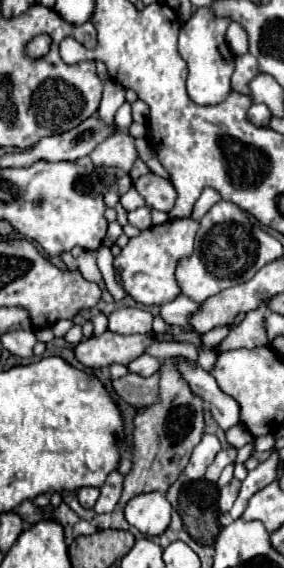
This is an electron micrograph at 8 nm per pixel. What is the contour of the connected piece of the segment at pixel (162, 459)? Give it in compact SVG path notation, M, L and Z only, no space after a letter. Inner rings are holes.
M173 356L173 358L161 360L159 396L151 406L143 408L133 420L133 424L135 424L133 468L125 476L121 504L125 504L129 498L133 498L135 494L141 494L141 492L151 492L151 490L167 492L167 488L185 470L185 466L189 464L193 448L203 438L203 432L205 432L203 400L183 380L181 372L179 372L181 362L187 362L189 366L197 366L197 362L193 362L185 356Z

